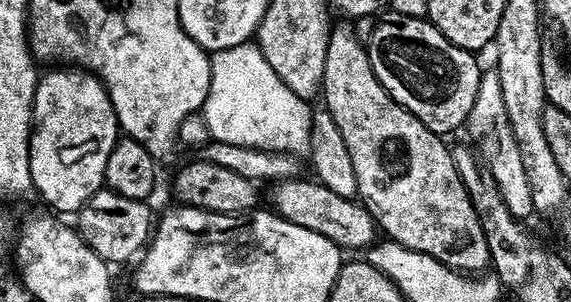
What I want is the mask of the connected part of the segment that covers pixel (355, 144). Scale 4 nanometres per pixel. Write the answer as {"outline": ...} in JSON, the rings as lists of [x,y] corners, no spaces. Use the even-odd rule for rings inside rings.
{"outline":[[[334,24],[329,30],[321,93],[325,97],[324,108],[328,109],[331,119],[335,119],[335,127],[339,127],[339,132],[343,134],[343,143],[347,143],[351,164],[355,167],[357,191],[363,198],[365,210],[390,241],[398,241],[403,247],[431,255],[459,273],[477,275],[488,270],[491,262],[481,218],[475,215],[469,191],[463,187],[463,179],[459,179],[450,146],[445,146],[438,134],[432,133],[382,87],[371,67],[366,42],[357,38],[352,24],[341,24],[345,25]]]}

